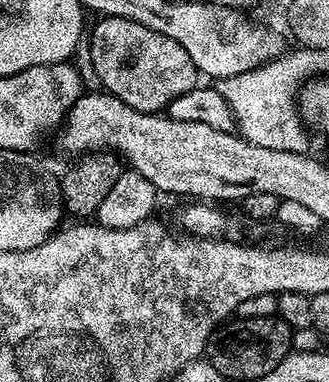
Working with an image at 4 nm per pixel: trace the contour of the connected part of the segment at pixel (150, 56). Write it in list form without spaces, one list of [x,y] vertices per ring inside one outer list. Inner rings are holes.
[[[105,16],[97,19],[94,27],[89,27],[88,41],[92,48],[92,62],[94,64],[93,77],[102,81],[101,89],[105,93],[124,100],[132,108],[136,108],[145,114],[162,112],[169,107],[170,101],[184,92],[194,89],[199,85],[200,75],[196,64],[192,64],[192,56],[176,44],[168,36],[160,32],[152,32],[152,28],[144,28],[144,24],[136,24],[132,20],[124,20],[120,16]]]

